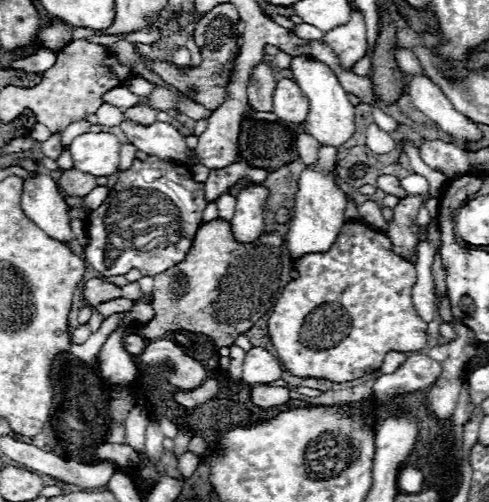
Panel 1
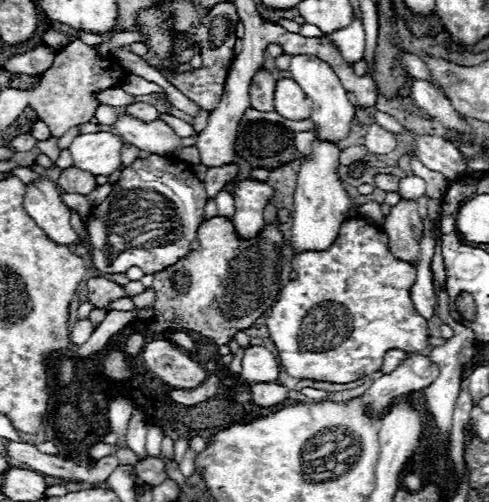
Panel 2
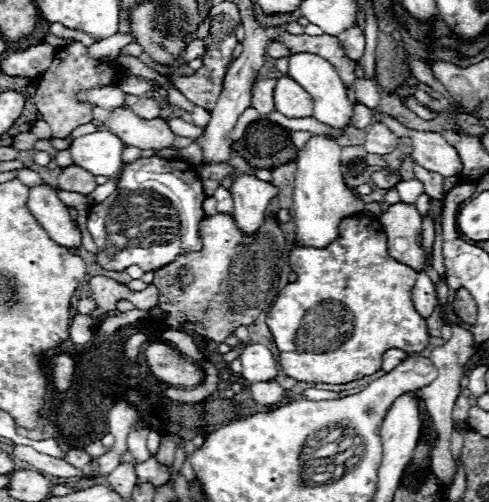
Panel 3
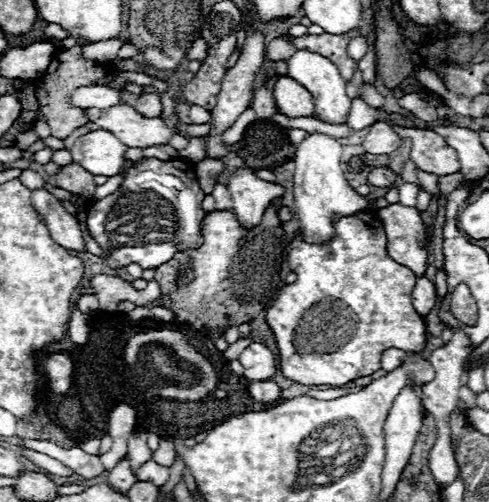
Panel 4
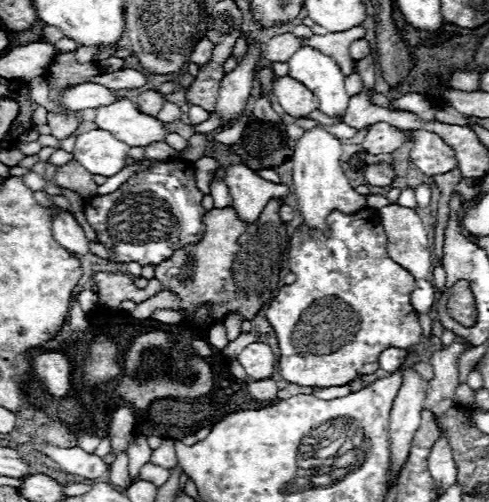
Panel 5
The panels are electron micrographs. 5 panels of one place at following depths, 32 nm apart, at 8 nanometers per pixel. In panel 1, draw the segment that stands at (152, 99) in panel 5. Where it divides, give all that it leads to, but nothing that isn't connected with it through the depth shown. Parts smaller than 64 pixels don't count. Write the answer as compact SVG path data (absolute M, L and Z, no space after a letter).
M146 104L132 106L132 108L128 108L128 110L124 112L126 118L130 118L130 120L134 120L134 122L140 122L140 124L152 124L152 122L156 122L156 114L158 114L158 110L150 108L150 106L146 106Z

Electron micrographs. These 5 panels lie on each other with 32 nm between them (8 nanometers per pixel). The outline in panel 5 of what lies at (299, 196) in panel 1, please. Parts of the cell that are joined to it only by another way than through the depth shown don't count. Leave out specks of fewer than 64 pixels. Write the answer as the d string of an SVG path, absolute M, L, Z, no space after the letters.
M314 126L306 130L294 150L294 192L298 196L298 208L302 212L302 218L308 226L316 226L326 230L326 216L332 210L340 210L342 214L354 214L366 206L366 198L358 194L348 178L344 176L344 170L340 168L340 154L342 144L340 140L326 132L320 126Z

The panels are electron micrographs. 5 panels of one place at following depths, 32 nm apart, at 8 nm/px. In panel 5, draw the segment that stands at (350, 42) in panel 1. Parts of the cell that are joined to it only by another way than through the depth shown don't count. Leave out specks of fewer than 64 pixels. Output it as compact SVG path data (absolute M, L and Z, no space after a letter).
M364 38L356 40L354 44L350 44L350 56L352 58L366 58L368 52L370 52L370 46L368 46L368 42Z

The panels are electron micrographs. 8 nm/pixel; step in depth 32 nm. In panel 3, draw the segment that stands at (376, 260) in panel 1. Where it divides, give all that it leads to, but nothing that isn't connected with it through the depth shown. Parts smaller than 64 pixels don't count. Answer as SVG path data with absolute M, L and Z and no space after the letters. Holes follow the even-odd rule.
M348 216L338 224L338 236L326 248L310 248L294 244L290 252L290 268L298 274L296 282L286 284L266 316L266 324L278 348L278 364L286 376L308 384L346 384L380 370L382 354L390 348L404 352L422 352L428 346L426 320L414 310L410 294L416 272L396 262L388 254L382 224L370 216ZM314 348L336 348L314 352Z

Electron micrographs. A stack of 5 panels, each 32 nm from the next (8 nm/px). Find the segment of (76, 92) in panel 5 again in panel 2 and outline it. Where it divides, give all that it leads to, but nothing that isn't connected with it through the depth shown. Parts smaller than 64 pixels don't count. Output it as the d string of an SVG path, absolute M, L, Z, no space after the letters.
M114 86L114 88L106 88L106 90L100 90L100 92L94 92L96 94L96 100L100 106L112 106L112 108L126 108L132 100L130 94L126 94L122 88Z

